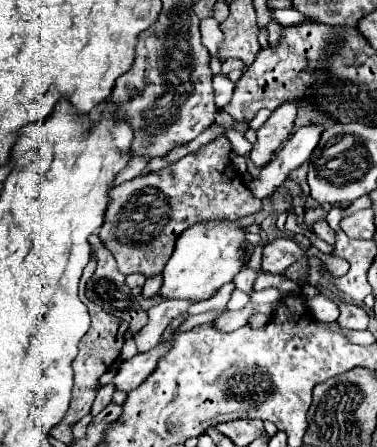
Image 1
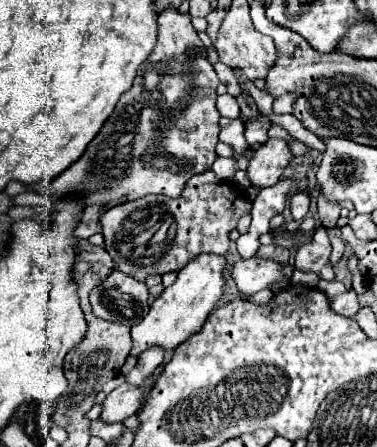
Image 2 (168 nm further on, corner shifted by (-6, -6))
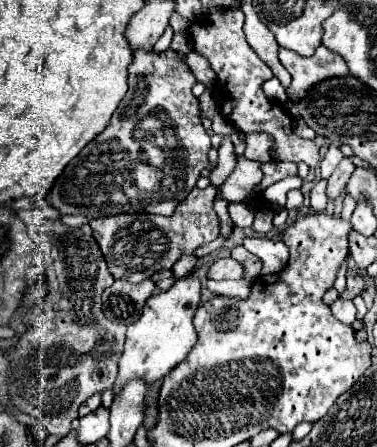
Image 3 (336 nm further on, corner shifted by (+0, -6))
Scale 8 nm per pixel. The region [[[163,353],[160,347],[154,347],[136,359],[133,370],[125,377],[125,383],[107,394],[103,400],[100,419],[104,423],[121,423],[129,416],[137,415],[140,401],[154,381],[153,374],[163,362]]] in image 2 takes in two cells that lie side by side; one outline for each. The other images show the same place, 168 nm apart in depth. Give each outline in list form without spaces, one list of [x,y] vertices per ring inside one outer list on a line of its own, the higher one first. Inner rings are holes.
[[[154,347],[139,356],[133,370],[125,377],[125,383],[130,387],[142,387],[143,383],[146,383],[146,379],[153,377],[155,370],[163,362],[163,353],[164,351],[160,347]]]
[[[153,377],[146,379],[140,388],[130,387],[127,383],[121,384],[103,400],[103,410],[100,419],[106,424],[121,423],[129,416],[137,415],[140,411],[140,401],[144,393],[151,388]]]

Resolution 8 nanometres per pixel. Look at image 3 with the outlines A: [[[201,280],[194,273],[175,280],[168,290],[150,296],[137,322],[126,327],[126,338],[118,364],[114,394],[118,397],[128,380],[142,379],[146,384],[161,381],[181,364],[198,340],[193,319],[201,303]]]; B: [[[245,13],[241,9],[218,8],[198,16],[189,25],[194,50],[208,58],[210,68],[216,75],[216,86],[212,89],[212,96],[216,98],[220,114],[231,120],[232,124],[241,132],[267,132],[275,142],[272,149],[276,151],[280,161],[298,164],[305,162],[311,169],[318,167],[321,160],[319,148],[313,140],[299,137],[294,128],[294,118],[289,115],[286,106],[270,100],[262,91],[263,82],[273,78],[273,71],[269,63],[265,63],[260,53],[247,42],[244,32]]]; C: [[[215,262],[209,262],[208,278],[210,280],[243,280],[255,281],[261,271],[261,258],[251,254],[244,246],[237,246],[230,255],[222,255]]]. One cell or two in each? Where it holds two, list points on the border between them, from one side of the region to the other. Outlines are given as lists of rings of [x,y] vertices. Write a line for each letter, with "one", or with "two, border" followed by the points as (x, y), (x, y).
A: one
B: one
C: two, border (229, 255), (244, 267), (245, 278)

